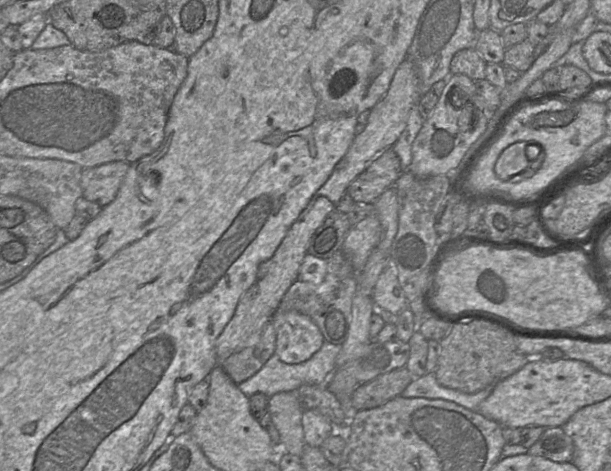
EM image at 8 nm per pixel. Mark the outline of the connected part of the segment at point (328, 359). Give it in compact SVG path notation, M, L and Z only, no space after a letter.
M324 340L322 347L310 359L298 364L284 363L274 353L255 375L237 386L248 398L255 393L262 393L270 398L280 392L296 391L303 385L324 385L336 369L336 358L341 352L341 348L341 345Z

